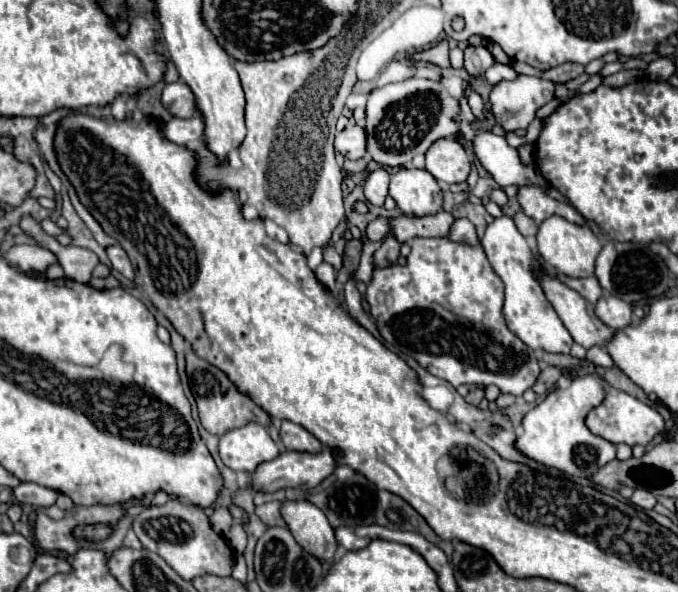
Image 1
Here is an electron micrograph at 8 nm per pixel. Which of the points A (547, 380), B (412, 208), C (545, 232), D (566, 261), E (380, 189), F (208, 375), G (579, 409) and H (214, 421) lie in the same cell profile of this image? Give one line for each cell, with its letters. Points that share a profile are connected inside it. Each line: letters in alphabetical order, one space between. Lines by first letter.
A
B
C D
E
F H
G

